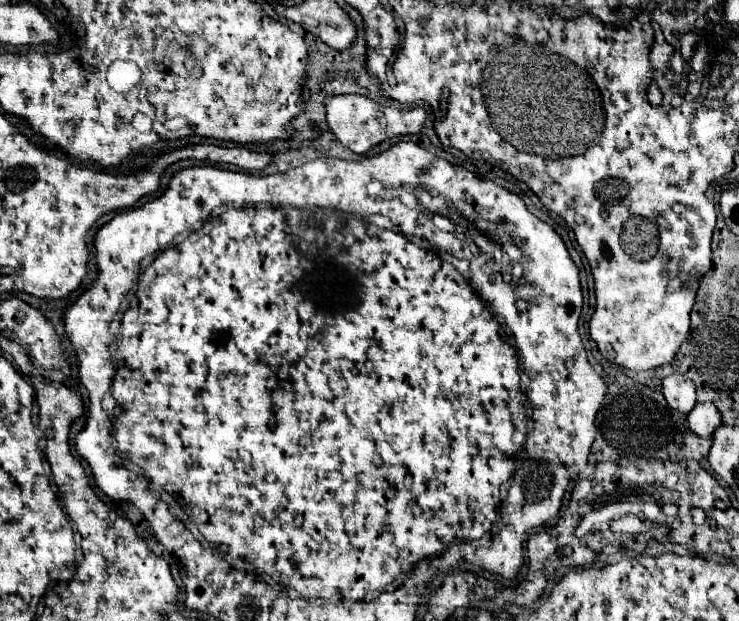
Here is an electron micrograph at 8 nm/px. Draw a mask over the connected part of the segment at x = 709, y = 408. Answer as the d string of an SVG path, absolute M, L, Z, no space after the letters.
M696 404L696 408L686 418L688 428L704 438L710 438L712 432L722 424L722 416L714 404Z

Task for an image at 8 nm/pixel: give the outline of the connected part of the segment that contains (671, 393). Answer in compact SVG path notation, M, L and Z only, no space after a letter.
M670 374L662 380L662 392L672 410L688 414L696 404L694 382L682 374Z

